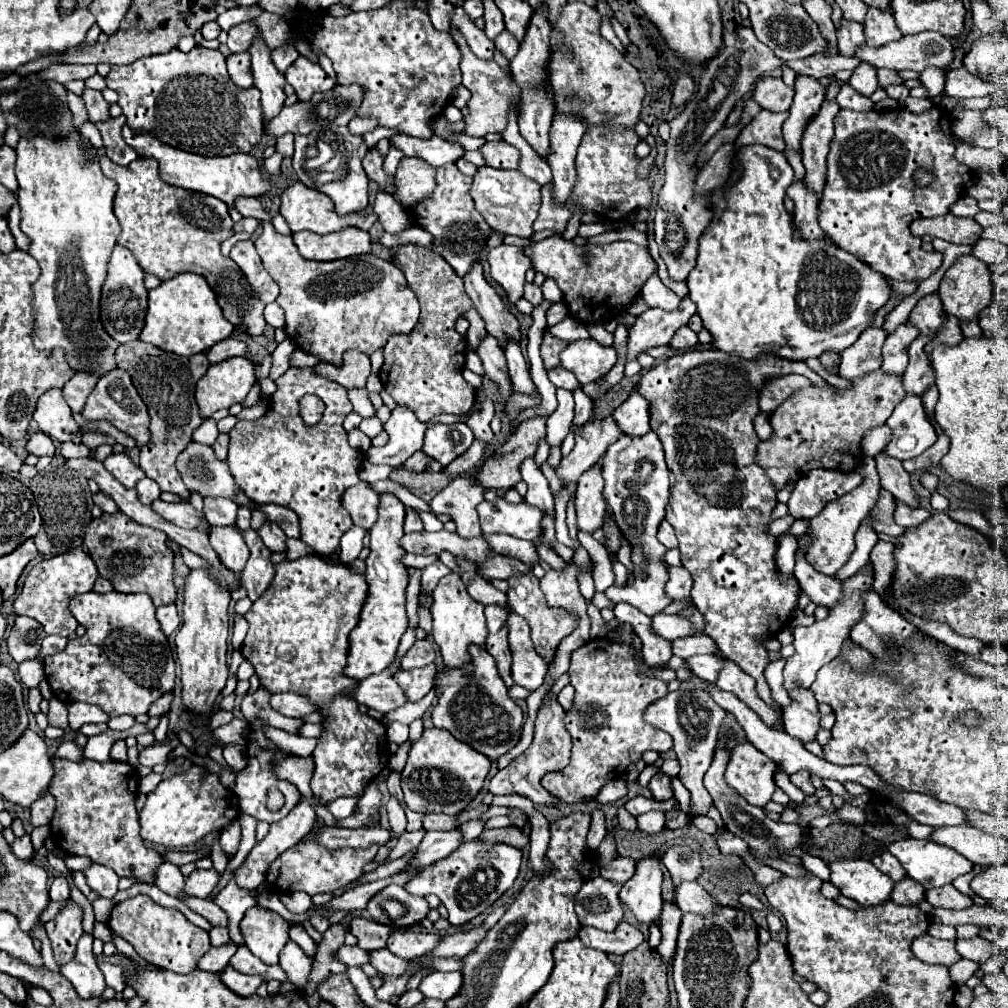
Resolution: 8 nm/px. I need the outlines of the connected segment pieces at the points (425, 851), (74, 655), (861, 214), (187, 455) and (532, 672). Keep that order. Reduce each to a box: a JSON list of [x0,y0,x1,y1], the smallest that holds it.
[[409,829,463,865],[43,591,175,717],[819,107,973,283],[177,443,237,497],[507,615,547,691]]

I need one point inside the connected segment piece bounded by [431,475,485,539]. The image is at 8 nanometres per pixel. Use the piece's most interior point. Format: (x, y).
(459, 500)

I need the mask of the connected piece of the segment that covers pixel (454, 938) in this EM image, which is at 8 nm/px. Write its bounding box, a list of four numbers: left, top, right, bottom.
[415,925,487,963]

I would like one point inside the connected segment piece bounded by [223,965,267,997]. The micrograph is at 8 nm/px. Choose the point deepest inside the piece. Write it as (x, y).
(243, 985)

